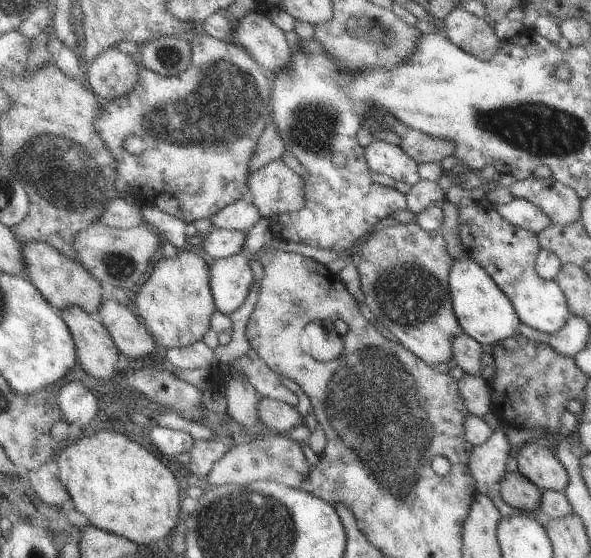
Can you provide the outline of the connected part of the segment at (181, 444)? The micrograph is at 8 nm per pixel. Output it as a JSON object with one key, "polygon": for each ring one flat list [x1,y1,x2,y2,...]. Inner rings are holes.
{"polygon":[[153,424,150,439,158,451,166,458,175,458,184,452,191,452,195,441,186,431,174,431]]}

